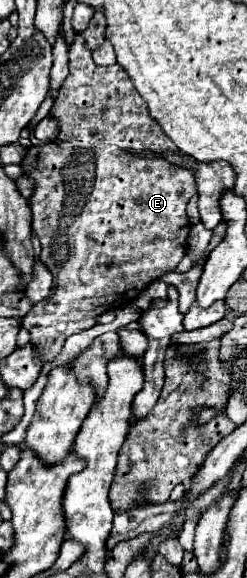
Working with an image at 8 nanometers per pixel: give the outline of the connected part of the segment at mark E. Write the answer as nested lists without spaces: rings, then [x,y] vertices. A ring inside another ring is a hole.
[[[76,32],[74,42],[68,48],[68,54],[70,54],[70,74],[62,82],[62,86],[58,90],[58,96],[54,100],[54,106],[50,110],[50,116],[60,124],[60,132],[58,132],[58,136],[54,140],[58,144],[58,150],[48,150],[48,146],[30,148],[26,152],[26,156],[24,156],[22,164],[20,164],[24,176],[28,176],[28,178],[32,178],[36,182],[36,188],[32,190],[32,196],[30,196],[30,208],[32,208],[32,214],[34,214],[32,230],[36,232],[36,236],[38,236],[38,240],[42,244],[42,254],[40,254],[42,264],[54,276],[52,296],[42,300],[40,304],[34,304],[32,310],[28,312],[28,316],[22,320],[22,326],[30,332],[30,342],[34,342],[34,346],[40,348],[40,354],[42,354],[44,362],[52,360],[60,352],[64,340],[69,336],[92,328],[96,324],[96,316],[100,316],[100,314],[104,314],[108,310],[116,310],[116,308],[122,308],[122,306],[130,304],[152,280],[160,278],[166,272],[172,272],[178,266],[178,262],[186,254],[186,240],[188,240],[188,232],[190,232],[190,222],[186,218],[186,204],[188,204],[188,200],[192,196],[198,194],[194,170],[188,168],[188,166],[178,166],[178,164],[172,164],[170,160],[166,160],[166,154],[174,152],[176,148],[172,146],[170,138],[162,132],[158,122],[154,122],[154,118],[150,116],[150,112],[146,108],[146,102],[140,98],[136,88],[130,84],[128,72],[122,66],[96,66],[92,56],[90,56],[90,50],[86,46],[86,40],[84,40],[82,32]],[[130,150],[150,152],[152,156],[138,156],[138,154],[132,154]]]

